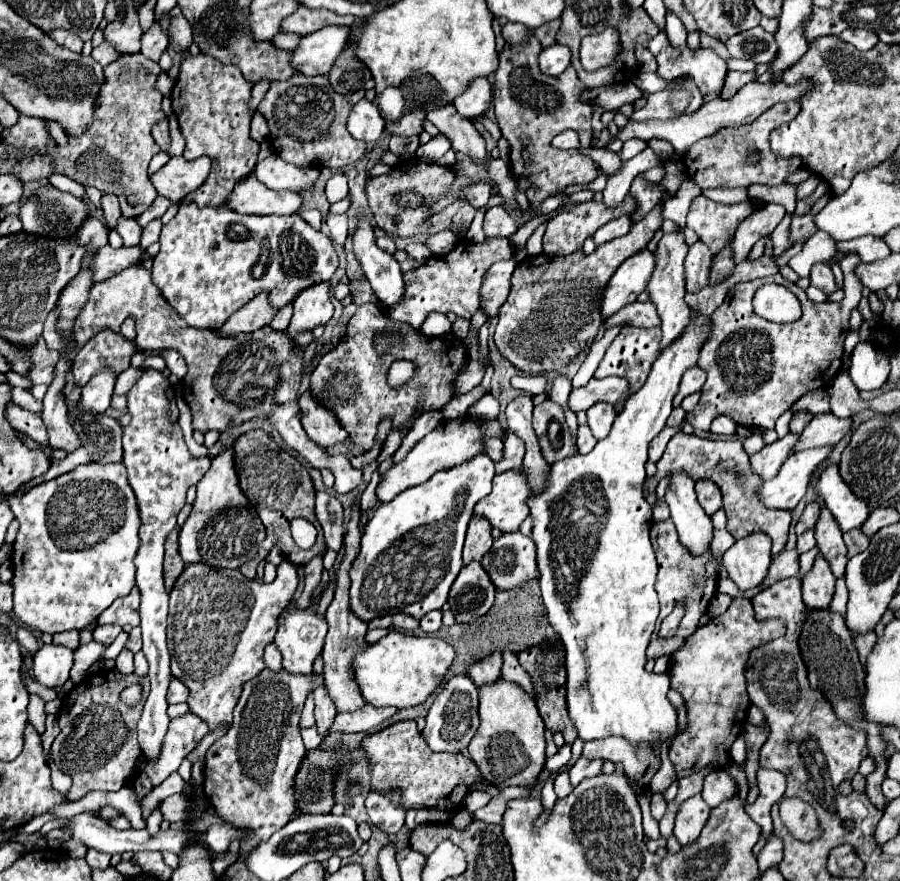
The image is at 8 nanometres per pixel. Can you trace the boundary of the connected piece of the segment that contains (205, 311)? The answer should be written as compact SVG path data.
M193 203L181 205L179 213L163 225L159 241L161 249L151 269L153 283L159 287L167 303L187 321L187 325L197 329L219 329L235 311L263 291L269 295L271 307L283 309L295 301L301 291L329 281L339 265L333 241L325 233L307 225L299 215L239 215L225 205L205 209L193 207Z

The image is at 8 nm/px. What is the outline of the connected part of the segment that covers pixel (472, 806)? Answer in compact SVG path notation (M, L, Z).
M480 790L471 791L471 793L465 797L461 807L467 811L475 812L486 806L491 799L492 796L486 792Z

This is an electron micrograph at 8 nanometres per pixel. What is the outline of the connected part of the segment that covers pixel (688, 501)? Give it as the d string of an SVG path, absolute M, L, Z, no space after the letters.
M673 473L665 493L665 503L671 511L671 521L679 531L681 543L693 553L701 555L711 545L713 523L701 511L701 505L695 497L695 481L685 473Z

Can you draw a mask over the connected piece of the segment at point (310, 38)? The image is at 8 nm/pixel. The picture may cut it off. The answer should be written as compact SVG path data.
M323 27L313 35L305 35L291 53L291 67L307 77L325 75L343 47L353 43L353 33L349 37L349 31L349 27Z

